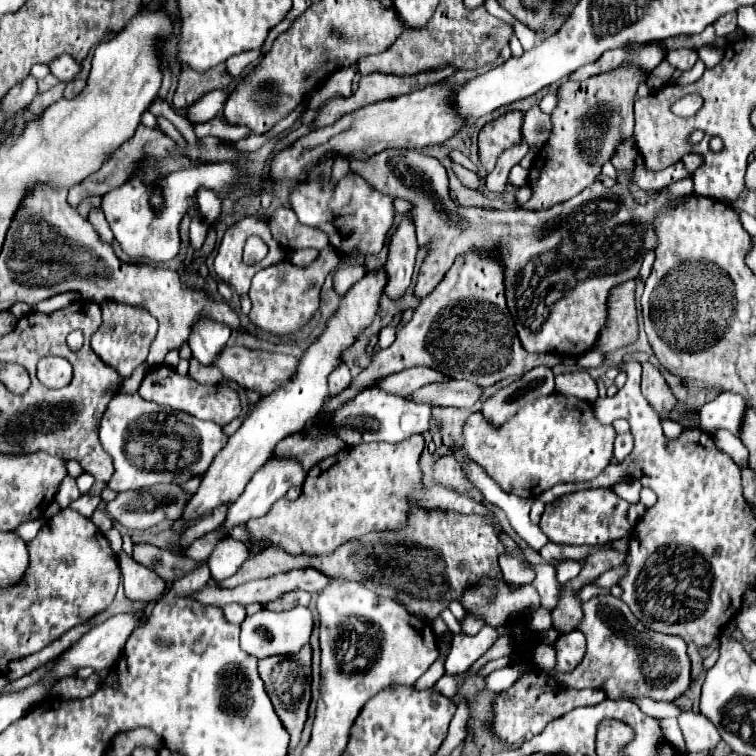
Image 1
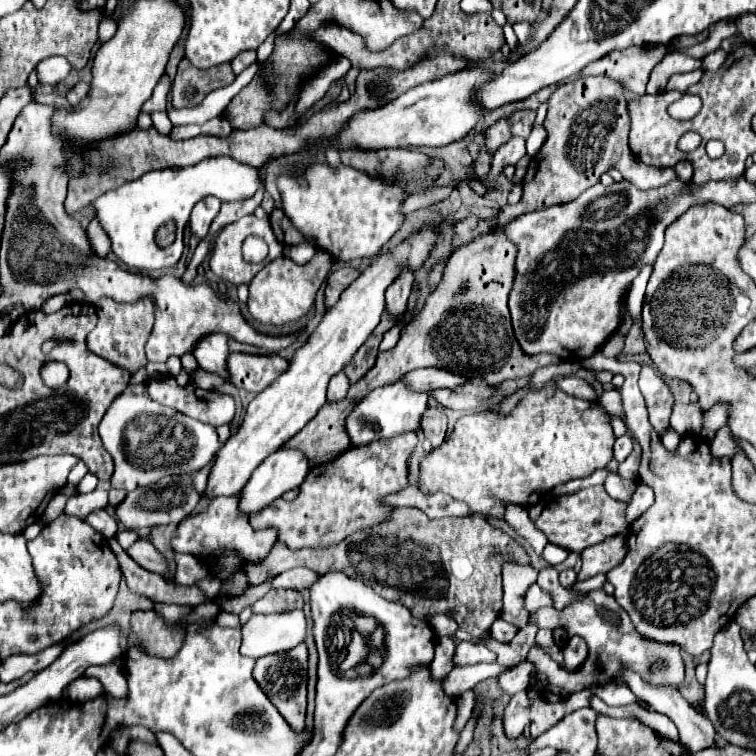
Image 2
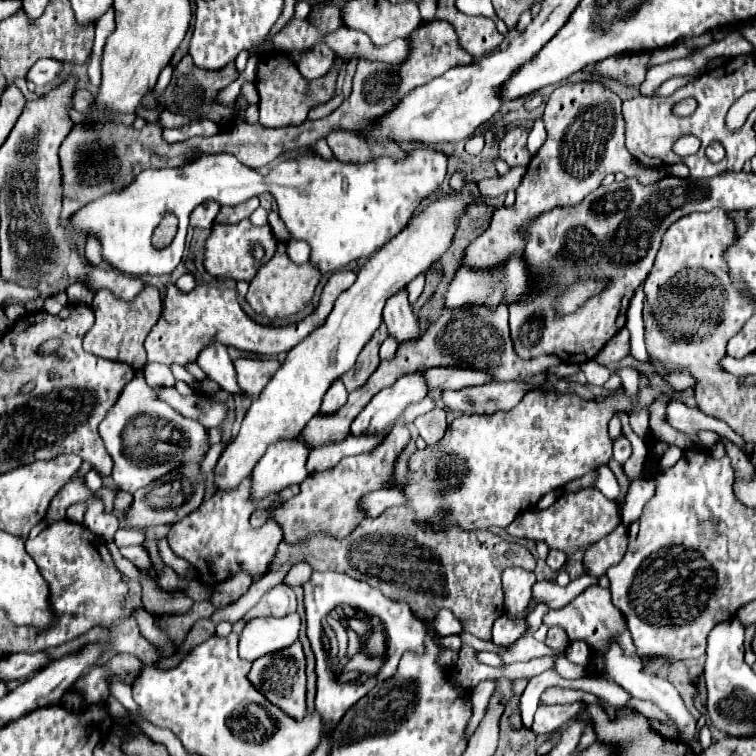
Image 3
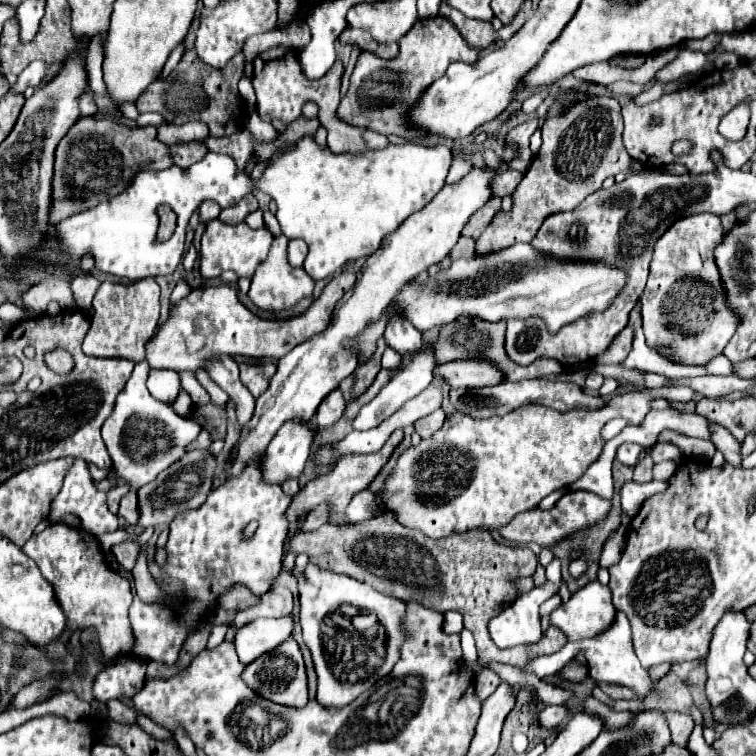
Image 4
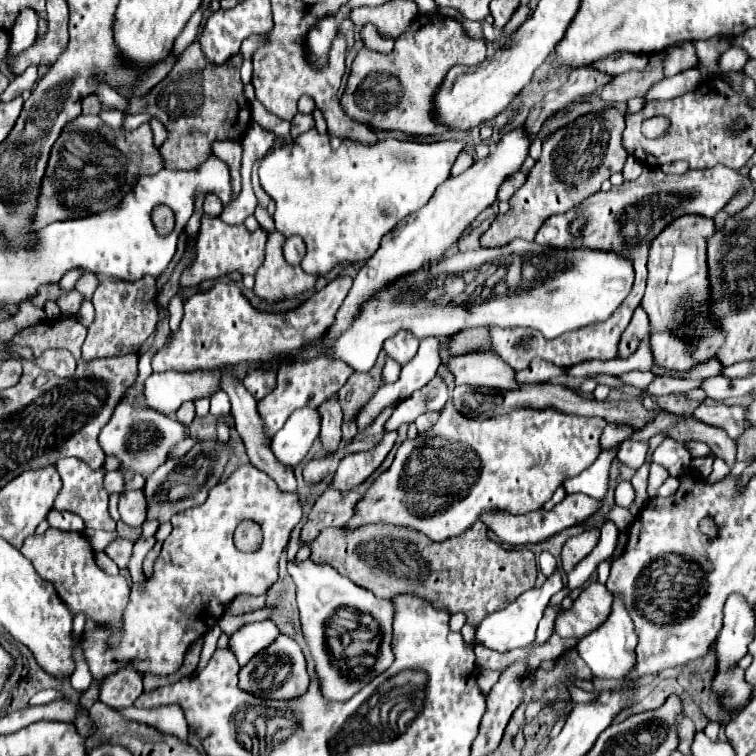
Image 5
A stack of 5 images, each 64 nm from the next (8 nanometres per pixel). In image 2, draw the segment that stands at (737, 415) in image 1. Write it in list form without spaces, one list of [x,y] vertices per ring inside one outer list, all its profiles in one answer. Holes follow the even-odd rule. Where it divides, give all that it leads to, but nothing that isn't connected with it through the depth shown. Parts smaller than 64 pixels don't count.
[[[716,404],[712,410],[704,412],[704,426],[708,430],[718,430],[728,426],[728,408],[724,404]]]

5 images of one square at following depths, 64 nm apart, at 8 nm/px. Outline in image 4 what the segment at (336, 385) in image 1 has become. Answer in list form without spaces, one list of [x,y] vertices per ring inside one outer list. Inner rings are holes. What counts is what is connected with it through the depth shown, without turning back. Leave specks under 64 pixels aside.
[[[336,390],[336,392],[330,392],[322,404],[318,406],[314,418],[316,418],[316,424],[322,428],[322,430],[332,430],[334,424],[342,418],[346,410],[346,404],[344,404],[344,398],[342,398],[342,392]]]

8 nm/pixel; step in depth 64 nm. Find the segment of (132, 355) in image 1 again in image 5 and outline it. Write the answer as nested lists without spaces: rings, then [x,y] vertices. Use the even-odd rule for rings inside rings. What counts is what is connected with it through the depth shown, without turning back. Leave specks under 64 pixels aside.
[[[144,276],[136,282],[122,282],[122,280],[106,280],[100,282],[92,304],[96,308],[96,320],[88,328],[88,338],[82,346],[82,358],[108,358],[138,352],[140,344],[154,332],[158,322],[158,308],[156,308],[156,280],[152,276]]]

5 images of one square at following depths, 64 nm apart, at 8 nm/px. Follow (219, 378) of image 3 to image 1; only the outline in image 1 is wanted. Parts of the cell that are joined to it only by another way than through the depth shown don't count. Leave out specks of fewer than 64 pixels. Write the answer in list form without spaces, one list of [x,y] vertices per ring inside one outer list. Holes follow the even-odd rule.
[[[200,320],[192,328],[188,346],[192,348],[194,358],[204,366],[214,366],[216,356],[226,348],[231,330],[228,326],[213,320]]]

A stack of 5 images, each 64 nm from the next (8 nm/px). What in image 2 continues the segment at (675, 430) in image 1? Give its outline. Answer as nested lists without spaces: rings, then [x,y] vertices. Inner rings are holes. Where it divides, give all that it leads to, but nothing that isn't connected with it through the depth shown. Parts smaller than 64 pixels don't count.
[[[668,428],[666,434],[662,434],[662,444],[664,444],[664,448],[666,448],[668,452],[676,452],[678,442],[680,442],[680,436],[678,436],[672,428]]]

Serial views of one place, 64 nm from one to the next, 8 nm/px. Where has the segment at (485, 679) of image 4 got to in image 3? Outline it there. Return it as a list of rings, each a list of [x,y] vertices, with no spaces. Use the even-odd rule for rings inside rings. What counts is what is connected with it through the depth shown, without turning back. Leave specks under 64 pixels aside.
[[[482,680],[482,682],[472,690],[472,706],[474,706],[474,712],[472,712],[468,730],[466,730],[468,736],[478,728],[480,720],[484,718],[484,708],[486,708],[490,696],[494,694],[494,690],[496,690],[496,680]]]

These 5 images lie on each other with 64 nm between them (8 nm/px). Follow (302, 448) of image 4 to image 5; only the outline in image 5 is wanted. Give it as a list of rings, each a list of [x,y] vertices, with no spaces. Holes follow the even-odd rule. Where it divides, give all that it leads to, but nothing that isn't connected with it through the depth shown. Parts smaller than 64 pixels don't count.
[[[304,406],[304,408],[298,408],[288,418],[284,428],[272,436],[270,448],[282,464],[288,464],[294,468],[306,458],[312,442],[318,438],[318,432],[320,432],[318,408]]]

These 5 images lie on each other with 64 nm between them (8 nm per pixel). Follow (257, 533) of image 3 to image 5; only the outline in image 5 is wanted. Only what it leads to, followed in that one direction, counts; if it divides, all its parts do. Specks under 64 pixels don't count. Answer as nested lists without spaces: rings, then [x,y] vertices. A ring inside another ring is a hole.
[[[248,462],[240,466],[236,472],[232,472],[226,480],[216,484],[216,488],[212,488],[204,504],[172,516],[170,520],[172,532],[162,544],[162,552],[154,564],[154,574],[144,582],[144,586],[134,584],[130,588],[130,600],[122,612],[122,640],[110,644],[112,638],[110,628],[100,628],[100,626],[80,634],[78,642],[84,652],[86,664],[92,672],[92,678],[100,684],[106,676],[122,668],[134,668],[142,676],[174,674],[182,666],[184,654],[190,648],[190,644],[202,638],[220,620],[230,600],[234,600],[238,594],[264,594],[278,580],[278,558],[288,544],[292,528],[302,518],[302,504],[304,500],[298,492],[282,492],[280,488],[276,488],[276,482],[272,478],[268,478],[264,472],[260,472]],[[248,518],[260,524],[264,540],[260,550],[244,554],[234,546],[232,534],[236,526]]]

